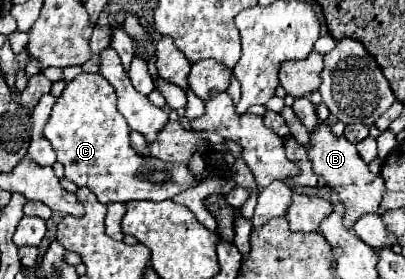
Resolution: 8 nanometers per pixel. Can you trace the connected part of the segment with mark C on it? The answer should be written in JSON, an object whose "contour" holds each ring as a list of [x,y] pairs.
{"contour":[[[81,73],[66,83],[45,125],[45,139],[65,167],[65,177],[77,187],[91,189],[99,203],[113,201],[165,201],[197,183],[187,165],[163,163],[155,157],[141,157],[129,145],[129,125],[117,111],[117,97],[101,75]]]}

